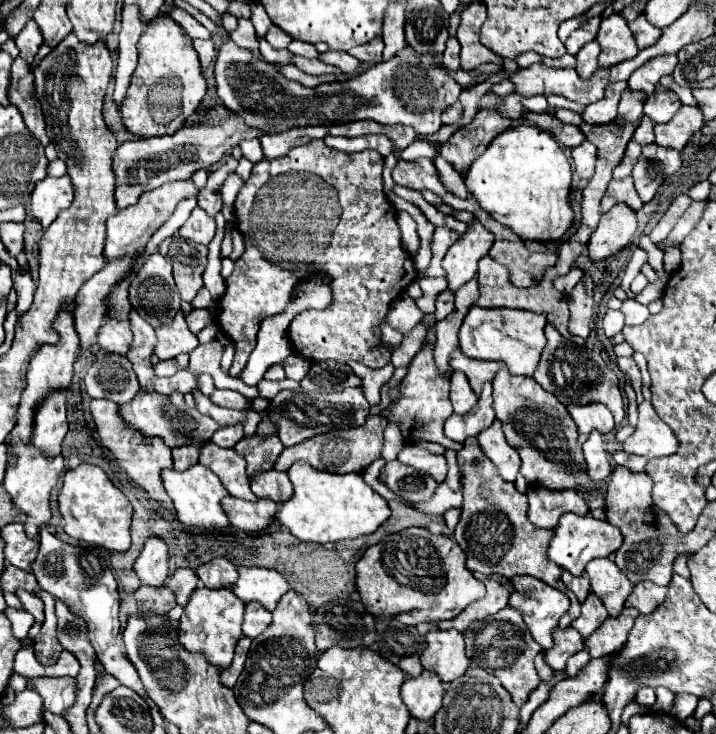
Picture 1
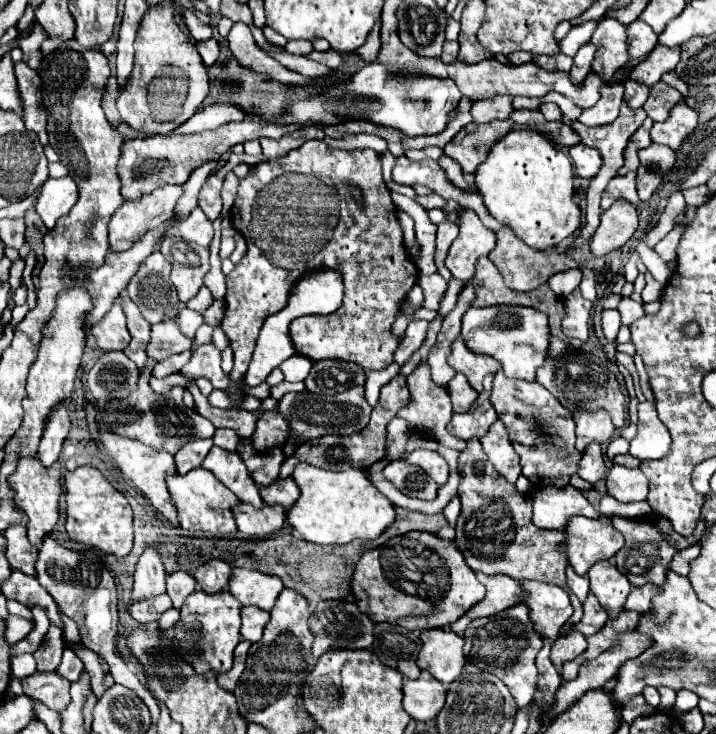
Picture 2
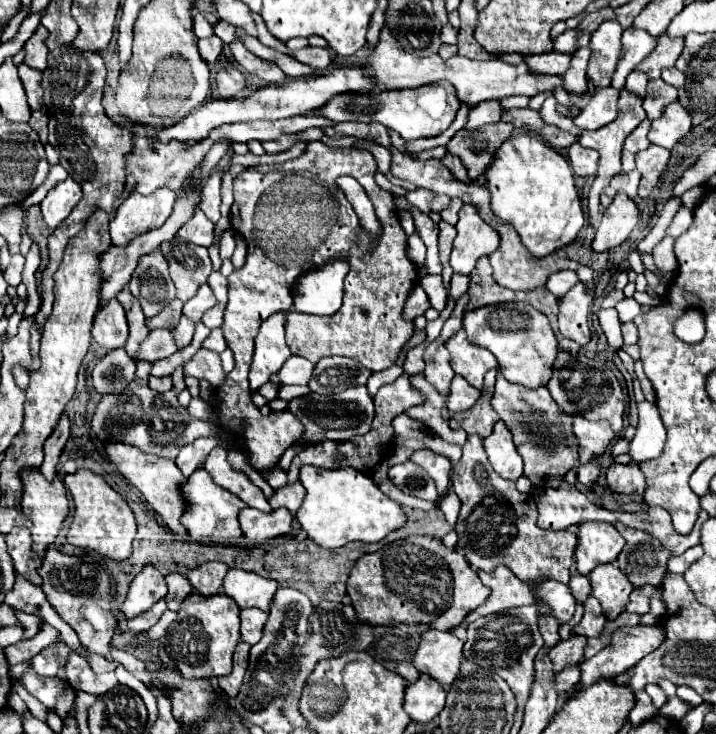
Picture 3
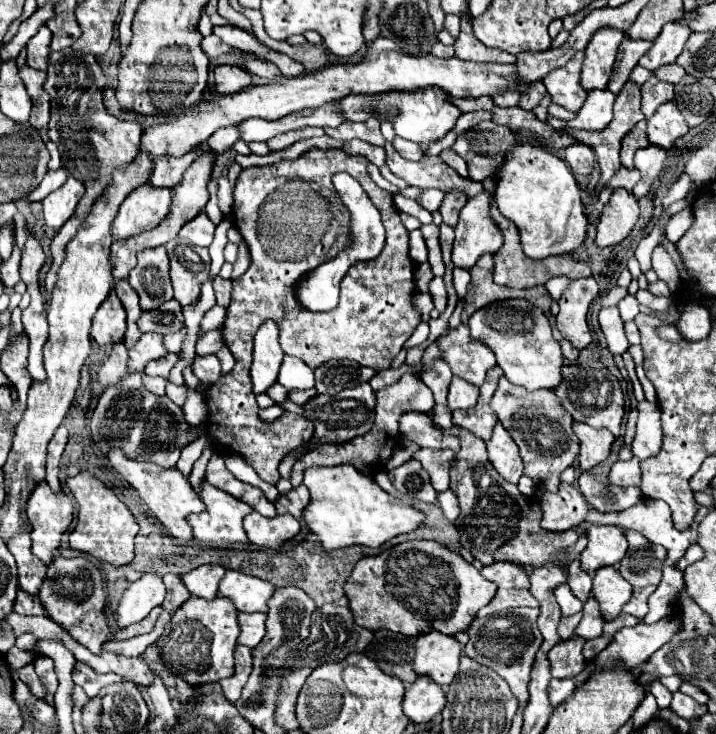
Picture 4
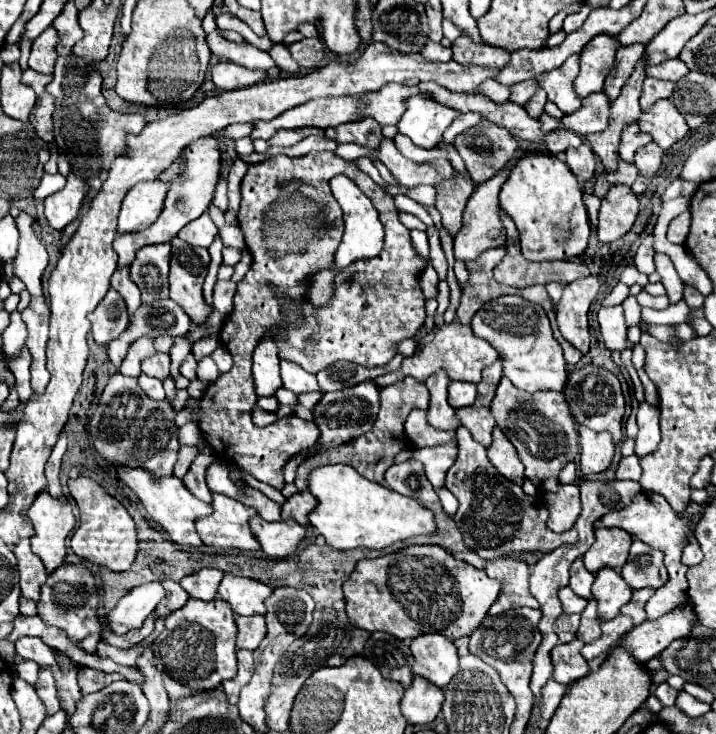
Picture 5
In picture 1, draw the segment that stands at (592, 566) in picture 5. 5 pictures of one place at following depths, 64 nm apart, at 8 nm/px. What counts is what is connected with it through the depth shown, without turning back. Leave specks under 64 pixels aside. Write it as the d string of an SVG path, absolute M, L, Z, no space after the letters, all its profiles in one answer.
M564 514L560 518L558 528L554 530L552 544L548 548L548 556L568 570L574 576L582 576L584 568L594 558L606 558L614 554L622 546L622 534L606 520L596 520L592 516L578 516L578 514Z

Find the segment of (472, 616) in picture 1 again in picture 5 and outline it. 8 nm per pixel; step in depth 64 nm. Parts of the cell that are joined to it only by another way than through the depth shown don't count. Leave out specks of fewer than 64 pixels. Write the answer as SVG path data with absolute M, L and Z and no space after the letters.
M498 558L486 564L486 574L490 578L496 578L502 582L502 594L496 600L496 604L492 604L490 608L490 616L496 616L500 612L512 610L512 608L520 608L520 606L528 606L528 608L538 608L536 598L532 598L530 590L528 590L528 578L530 578L530 570L528 564L516 558Z

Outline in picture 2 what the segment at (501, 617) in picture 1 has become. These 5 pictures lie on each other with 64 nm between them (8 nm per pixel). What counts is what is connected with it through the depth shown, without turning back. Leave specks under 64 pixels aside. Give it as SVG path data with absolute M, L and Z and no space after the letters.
M518 604L516 608L508 608L504 612L498 612L496 616L474 620L464 632L464 642L466 660L476 664L478 668L484 668L484 672L500 676L500 680L504 680L504 684L512 692L518 710L532 702L538 680L534 658L542 648L542 640L528 616L528 606Z

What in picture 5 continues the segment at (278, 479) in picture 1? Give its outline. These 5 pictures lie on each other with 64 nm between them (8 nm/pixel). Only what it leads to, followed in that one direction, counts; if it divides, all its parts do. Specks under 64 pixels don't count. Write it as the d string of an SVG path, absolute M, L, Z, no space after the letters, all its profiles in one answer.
M306 490L306 492L298 492L294 496L290 496L286 500L286 504L282 506L282 518L284 520L296 520L302 526L310 526L308 514L318 506L318 500Z

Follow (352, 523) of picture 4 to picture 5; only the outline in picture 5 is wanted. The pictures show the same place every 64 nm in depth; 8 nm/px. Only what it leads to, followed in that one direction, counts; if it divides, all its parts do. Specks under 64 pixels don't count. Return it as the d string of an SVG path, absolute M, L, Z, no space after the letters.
M352 466L314 468L310 472L310 492L318 498L318 506L310 514L310 524L320 530L326 544L332 548L382 550L414 536L436 534L434 514L426 506L382 484L366 480Z

